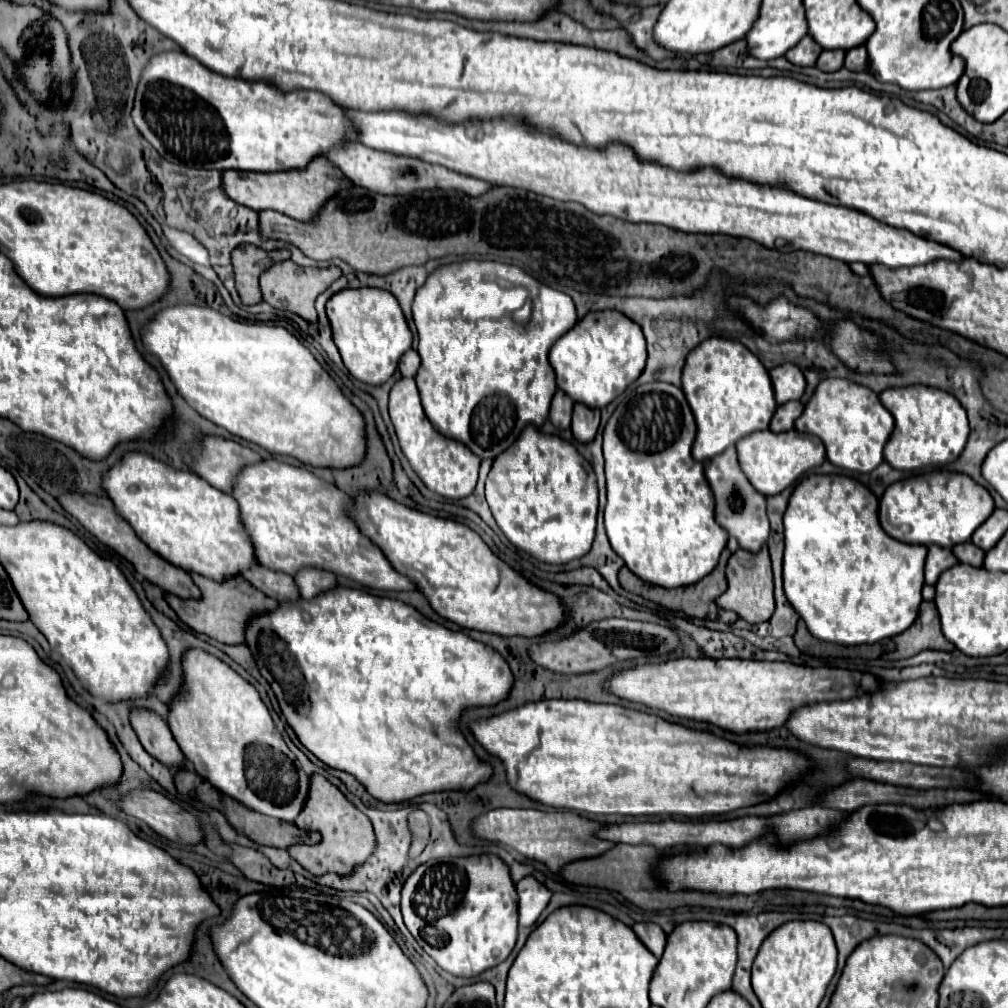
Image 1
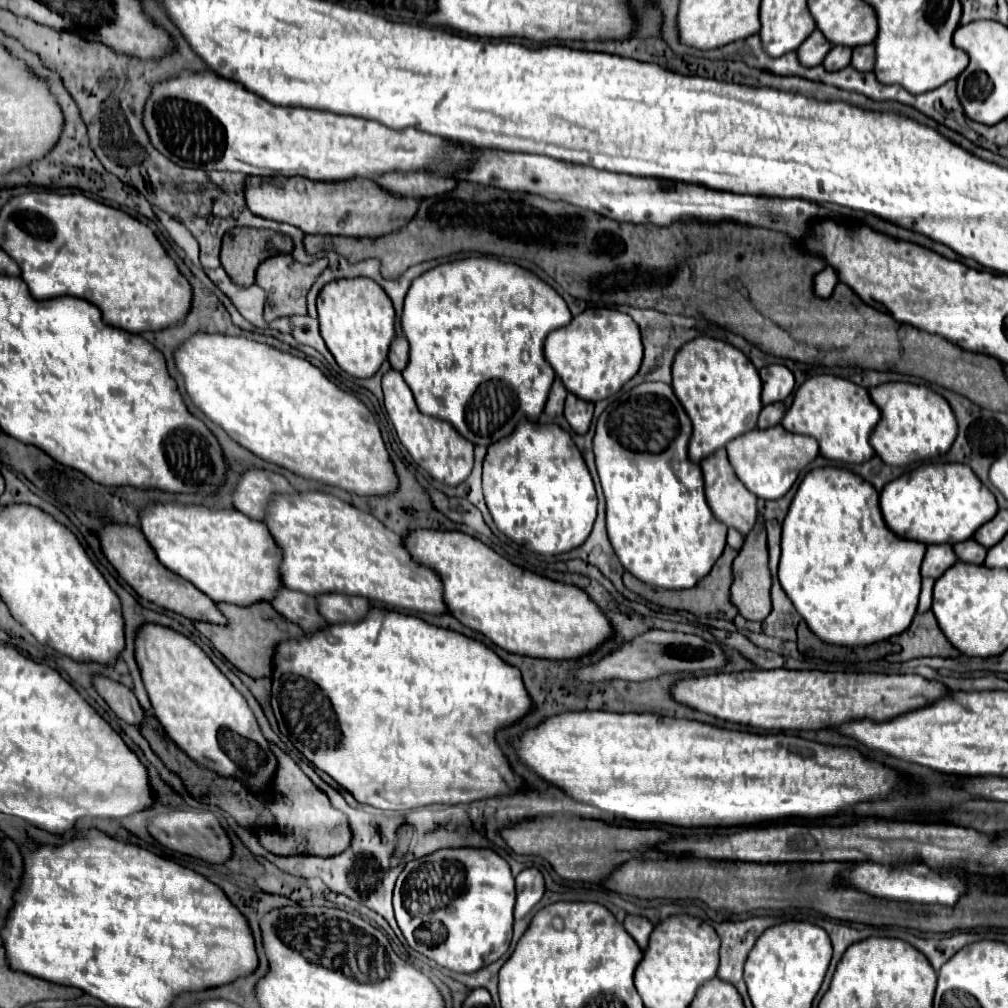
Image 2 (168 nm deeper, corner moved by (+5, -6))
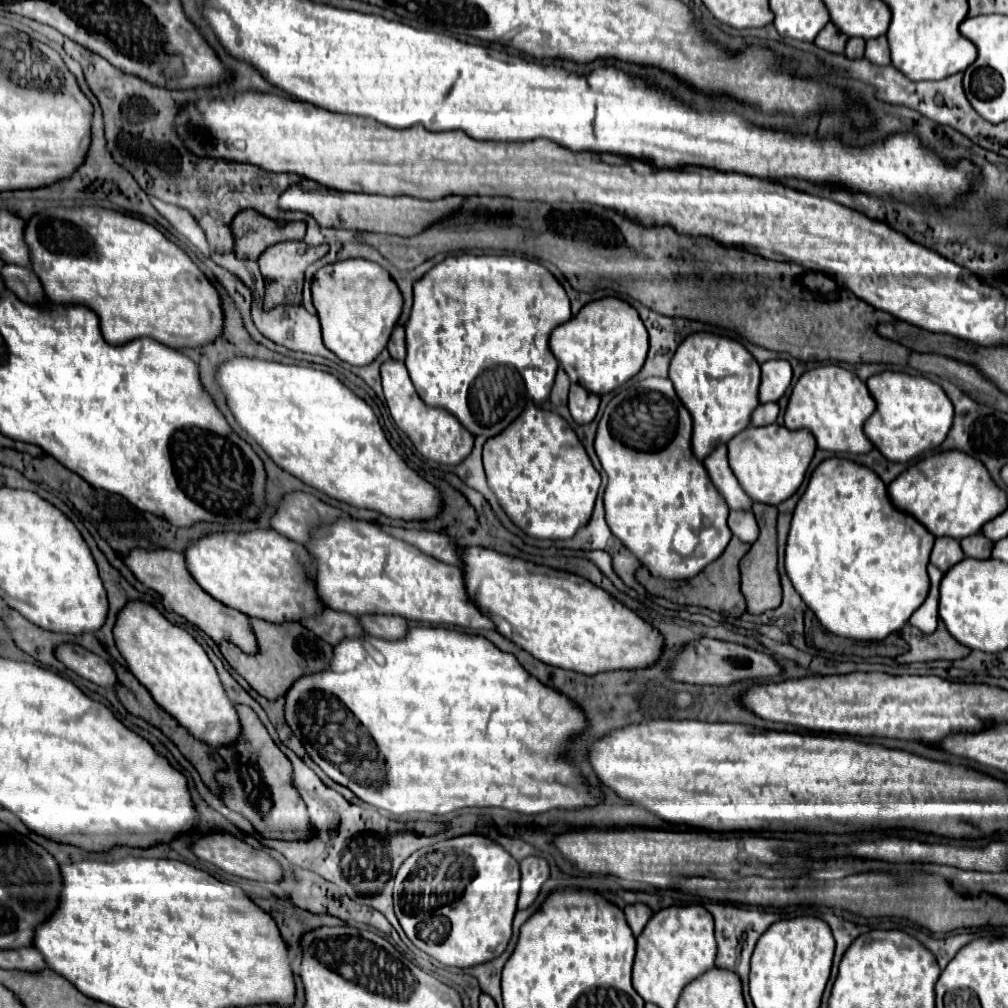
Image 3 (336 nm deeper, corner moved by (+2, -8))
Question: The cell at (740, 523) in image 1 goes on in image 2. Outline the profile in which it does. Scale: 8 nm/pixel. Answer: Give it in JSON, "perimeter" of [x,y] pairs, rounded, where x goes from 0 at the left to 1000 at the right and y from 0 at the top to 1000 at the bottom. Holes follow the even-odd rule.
{"perimeter":[[[719,444],[711,446],[707,452],[701,452],[695,458],[695,466],[697,466],[697,474],[699,474],[701,500],[707,506],[709,514],[715,516],[719,522],[729,524],[731,528],[735,528],[737,532],[741,532],[747,526],[747,520],[751,516],[751,494],[729,472],[729,468],[727,468],[727,464],[725,464],[725,460],[721,456]]]}

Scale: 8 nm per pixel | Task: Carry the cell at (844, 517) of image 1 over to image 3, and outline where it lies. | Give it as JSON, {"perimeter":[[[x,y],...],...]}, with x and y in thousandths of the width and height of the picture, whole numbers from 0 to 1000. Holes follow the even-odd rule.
{"perimeter":[[[819,454],[812,460],[812,464],[806,468],[806,474],[802,478],[802,484],[800,488],[796,490],[790,506],[788,506],[788,512],[786,512],[786,524],[784,524],[784,530],[782,530],[782,540],[780,540],[780,567],[788,579],[788,583],[792,585],[792,589],[796,591],[796,595],[802,599],[802,603],[810,609],[810,613],[813,615],[813,619],[823,625],[825,629],[829,631],[837,631],[837,633],[847,633],[847,635],[877,635],[881,629],[893,625],[899,615],[907,609],[907,605],[919,595],[921,591],[921,583],[923,583],[923,573],[921,573],[921,567],[919,567],[919,562],[921,562],[921,554],[923,554],[923,546],[925,546],[925,540],[927,540],[927,532],[903,510],[899,508],[893,508],[885,498],[883,498],[883,492],[881,492],[881,486],[879,486],[879,480],[871,474],[871,470],[855,460],[849,460],[845,456],[839,456],[839,454]]]}

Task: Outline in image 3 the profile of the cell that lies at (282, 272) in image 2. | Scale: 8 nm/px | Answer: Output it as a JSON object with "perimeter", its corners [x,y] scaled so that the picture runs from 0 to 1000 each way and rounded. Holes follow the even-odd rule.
{"perimeter":[[[294,238],[294,240],[276,240],[272,244],[268,244],[266,248],[262,248],[262,252],[258,252],[256,262],[258,262],[258,270],[264,278],[264,296],[262,296],[262,306],[268,308],[274,302],[298,302],[300,298],[300,282],[302,282],[302,270],[304,266],[319,256],[325,250],[325,244],[306,244],[302,238]]]}

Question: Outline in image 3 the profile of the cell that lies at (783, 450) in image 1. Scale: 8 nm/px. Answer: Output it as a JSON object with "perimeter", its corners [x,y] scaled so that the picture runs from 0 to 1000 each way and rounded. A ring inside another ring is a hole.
{"perimeter":[[[762,421],[762,423],[742,423],[722,438],[722,454],[728,472],[732,474],[738,488],[748,498],[774,500],[784,494],[796,480],[802,460],[810,448],[810,437],[802,427],[782,427],[780,423]]]}

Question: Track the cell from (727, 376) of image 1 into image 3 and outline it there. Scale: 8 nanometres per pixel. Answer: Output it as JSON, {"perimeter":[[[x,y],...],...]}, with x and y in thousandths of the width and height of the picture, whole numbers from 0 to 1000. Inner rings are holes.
{"perimeter":[[[702,329],[681,333],[667,353],[663,375],[688,415],[687,446],[694,456],[698,456],[712,440],[720,440],[736,429],[744,421],[746,407],[754,401],[754,361],[732,337],[722,333]]]}

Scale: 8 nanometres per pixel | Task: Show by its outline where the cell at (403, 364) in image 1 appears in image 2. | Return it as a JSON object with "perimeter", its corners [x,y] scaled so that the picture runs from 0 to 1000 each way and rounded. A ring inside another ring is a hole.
{"perimeter":[[[394,333],[392,339],[388,341],[386,359],[388,359],[388,365],[394,367],[394,369],[400,369],[400,365],[404,365],[404,361],[406,361],[406,341],[400,333]]]}

